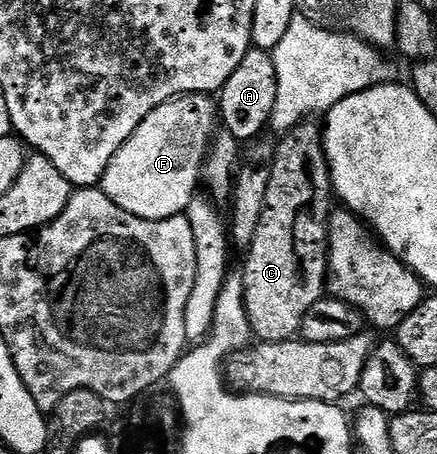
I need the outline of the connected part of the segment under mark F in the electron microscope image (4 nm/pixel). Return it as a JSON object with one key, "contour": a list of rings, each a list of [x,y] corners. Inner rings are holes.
{"contour":[[[183,94],[154,108],[110,160],[102,183],[105,196],[142,220],[181,217],[197,197],[196,185],[201,185],[204,159],[217,130],[218,106],[209,95]]]}

